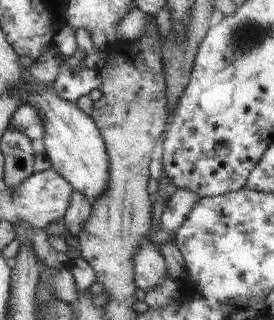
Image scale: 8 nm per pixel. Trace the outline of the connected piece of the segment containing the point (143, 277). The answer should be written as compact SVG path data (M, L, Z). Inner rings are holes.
M151 241L140 247L135 257L135 281L145 292L164 284L168 278L165 260L158 247Z

